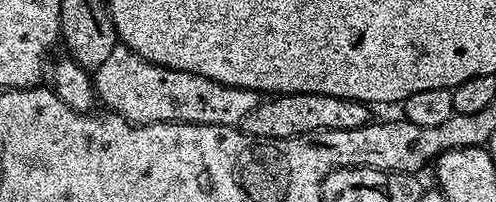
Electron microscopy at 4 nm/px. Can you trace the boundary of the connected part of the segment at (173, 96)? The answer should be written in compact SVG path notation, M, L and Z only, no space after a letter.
M116 45L106 61L94 68L95 93L108 112L120 115L132 125L154 123L192 123L193 125L225 125L239 127L248 113L261 101L260 92L221 85L197 73L185 73L145 61L133 49Z

